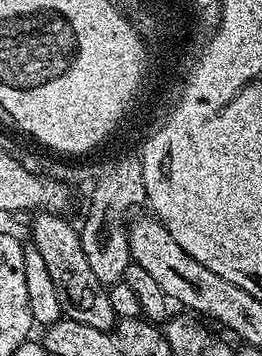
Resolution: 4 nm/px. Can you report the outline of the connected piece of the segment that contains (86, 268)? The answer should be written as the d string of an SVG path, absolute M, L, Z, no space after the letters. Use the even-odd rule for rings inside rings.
M40 213L32 223L31 246L42 253L46 261L46 270L50 272L50 281L54 281L54 290L64 310L63 318L82 321L82 325L91 325L94 329L111 332L116 325L116 314L110 309L110 301L105 284L94 277L90 264L86 262L86 253L82 253L80 232L56 213Z

